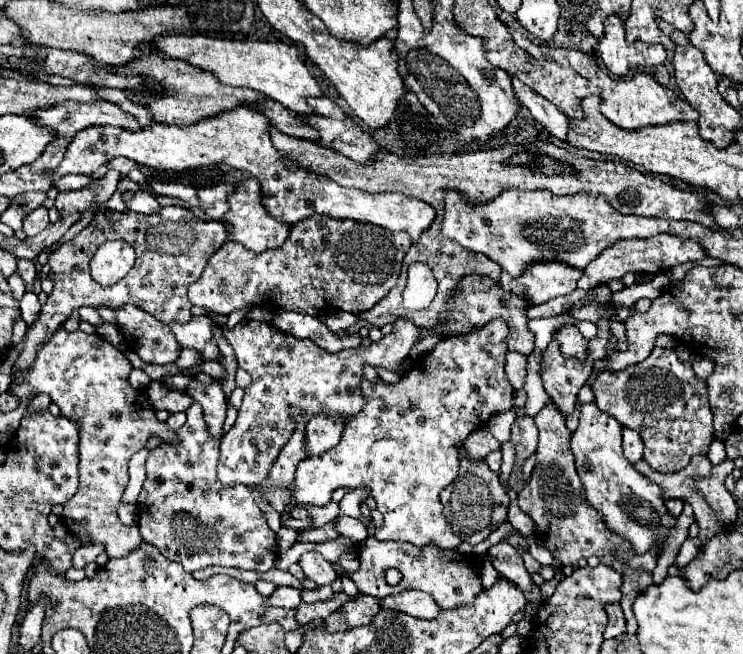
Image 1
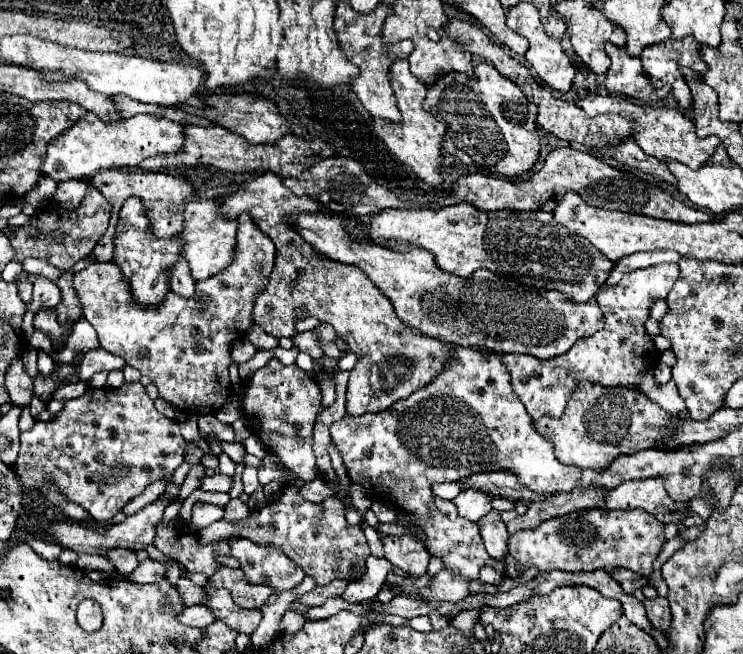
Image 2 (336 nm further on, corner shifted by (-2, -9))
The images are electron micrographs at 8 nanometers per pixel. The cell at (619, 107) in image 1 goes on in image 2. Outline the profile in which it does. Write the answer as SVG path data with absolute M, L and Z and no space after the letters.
M590 95L580 99L576 105L580 105L588 117L596 117L596 115L610 115L616 113L620 117L628 117L632 121L636 121L636 125L642 127L642 131L633 135L636 143L641 147L642 151L650 157L656 159L672 159L678 163L684 163L692 169L704 165L704 161L708 161L708 157L712 157L712 153L718 149L718 145L722 145L722 141L714 135L706 137L706 139L698 139L694 133L694 123L684 117L678 109L652 109L652 107L642 107L632 103L626 97L616 97L616 95L608 95L608 97L600 97L600 95Z

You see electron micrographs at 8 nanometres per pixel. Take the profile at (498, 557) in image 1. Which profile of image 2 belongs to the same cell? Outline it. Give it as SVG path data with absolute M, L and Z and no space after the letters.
M492 509L484 517L480 517L478 527L480 527L480 535L482 535L488 555L502 561L508 549L508 531L506 531L504 521L500 519L500 513Z

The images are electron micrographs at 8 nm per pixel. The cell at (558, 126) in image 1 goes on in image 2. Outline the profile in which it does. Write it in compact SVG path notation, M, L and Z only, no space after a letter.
M628 139L628 141L620 143L616 149L608 149L608 151L610 151L610 155L612 155L616 161L626 163L628 167L640 169L640 171L644 171L644 173L658 175L658 177L662 177L666 183L674 185L674 187L678 185L678 179L670 173L668 165L666 165L664 161L660 161L660 159L648 157L648 155L636 145L634 139Z

